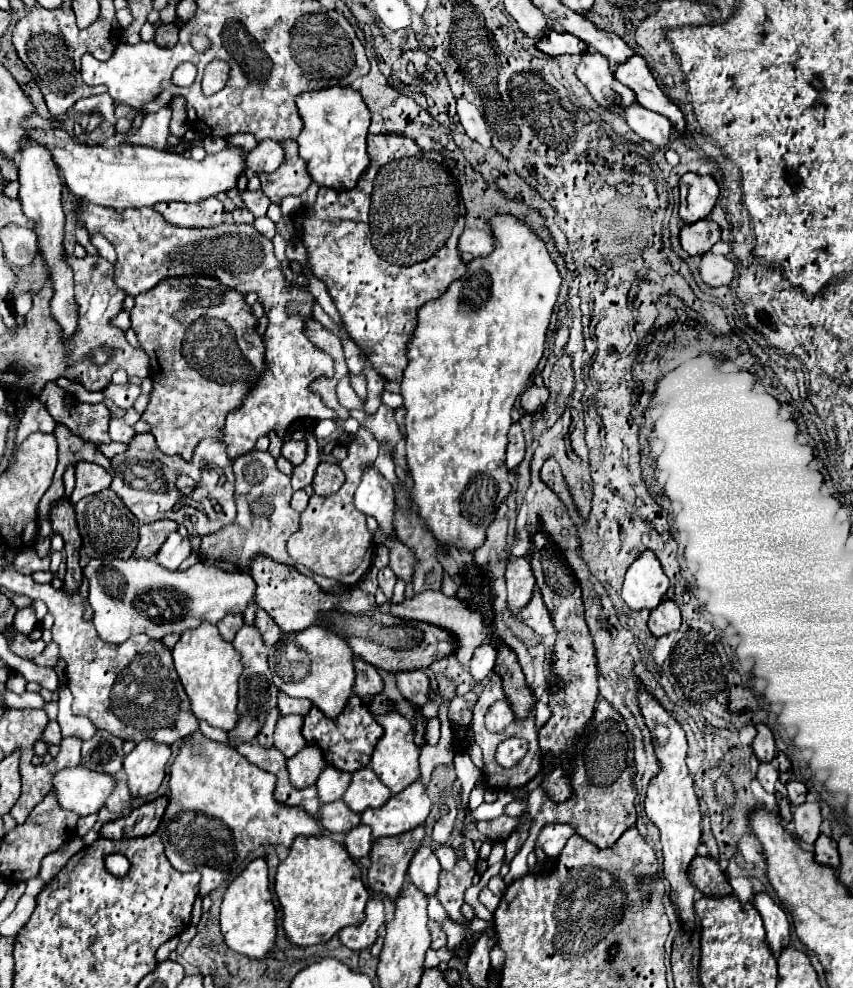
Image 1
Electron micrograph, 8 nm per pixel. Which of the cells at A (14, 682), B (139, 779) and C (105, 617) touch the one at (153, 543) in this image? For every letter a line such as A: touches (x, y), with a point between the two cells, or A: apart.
A: apart
B: apart
C: touches (143, 557)

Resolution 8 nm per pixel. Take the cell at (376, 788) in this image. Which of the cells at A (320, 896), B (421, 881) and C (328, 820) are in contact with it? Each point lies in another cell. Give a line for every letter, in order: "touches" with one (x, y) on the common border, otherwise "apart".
A: apart
B: apart
C: touches (350, 809)

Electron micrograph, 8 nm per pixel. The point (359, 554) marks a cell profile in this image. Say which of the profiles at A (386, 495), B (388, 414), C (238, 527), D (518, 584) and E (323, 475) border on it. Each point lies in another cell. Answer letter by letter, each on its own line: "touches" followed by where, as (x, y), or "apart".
A: touches (356, 490)
B: touches (371, 432)
C: touches (304, 565)
D: apart
E: touches (340, 486)

